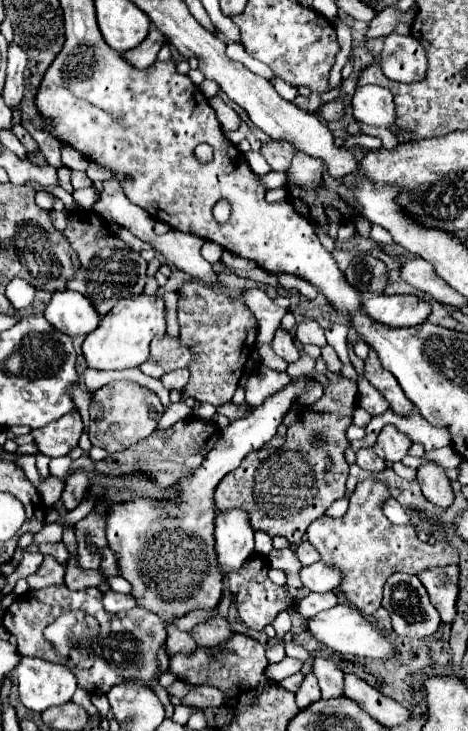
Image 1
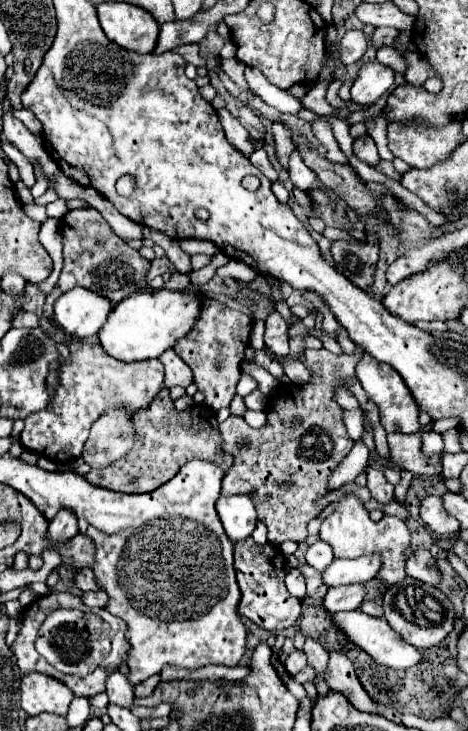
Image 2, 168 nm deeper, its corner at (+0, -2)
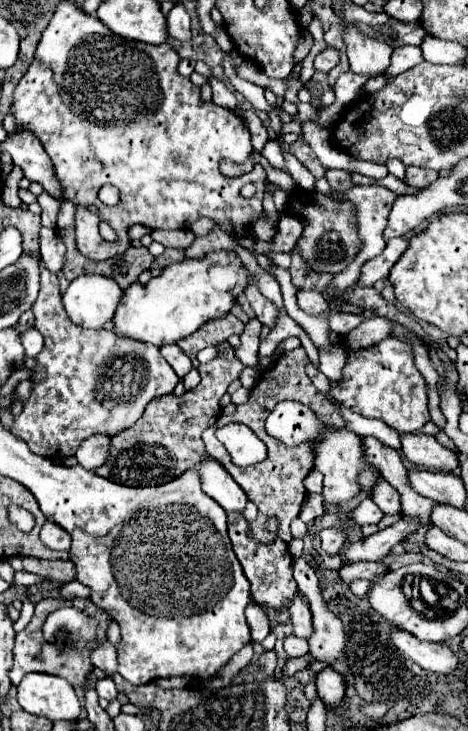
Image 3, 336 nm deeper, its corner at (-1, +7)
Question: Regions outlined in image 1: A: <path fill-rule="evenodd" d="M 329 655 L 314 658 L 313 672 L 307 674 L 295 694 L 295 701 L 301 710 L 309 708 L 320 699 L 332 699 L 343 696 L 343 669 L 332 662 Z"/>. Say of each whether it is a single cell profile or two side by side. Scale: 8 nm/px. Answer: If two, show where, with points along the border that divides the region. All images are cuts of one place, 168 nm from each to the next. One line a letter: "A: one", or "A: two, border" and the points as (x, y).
A: two, border (313, 671), (317, 685), (321, 698)

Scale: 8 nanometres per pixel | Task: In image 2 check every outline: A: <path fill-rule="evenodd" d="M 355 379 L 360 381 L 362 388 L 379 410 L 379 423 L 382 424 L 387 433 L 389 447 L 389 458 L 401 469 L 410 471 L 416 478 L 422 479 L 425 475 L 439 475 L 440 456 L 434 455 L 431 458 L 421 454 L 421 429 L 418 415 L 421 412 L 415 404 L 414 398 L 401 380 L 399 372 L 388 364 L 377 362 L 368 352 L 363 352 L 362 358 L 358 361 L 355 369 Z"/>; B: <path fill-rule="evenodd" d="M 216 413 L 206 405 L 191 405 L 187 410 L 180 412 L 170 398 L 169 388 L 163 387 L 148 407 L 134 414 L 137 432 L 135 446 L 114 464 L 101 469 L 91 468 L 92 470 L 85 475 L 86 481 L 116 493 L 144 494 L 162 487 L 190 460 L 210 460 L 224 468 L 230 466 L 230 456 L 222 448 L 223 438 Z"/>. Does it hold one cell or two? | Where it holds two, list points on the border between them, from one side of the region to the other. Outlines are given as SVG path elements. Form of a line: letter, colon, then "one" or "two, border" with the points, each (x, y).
A: two, border (419, 432), (404, 433), (391, 431), (387, 433)
B: one

